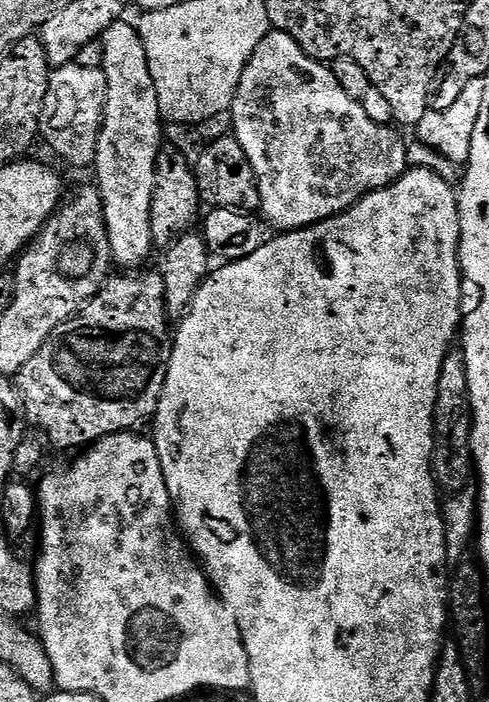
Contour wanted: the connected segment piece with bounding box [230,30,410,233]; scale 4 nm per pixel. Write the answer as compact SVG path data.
M269 31L268 36L258 46L258 50L254 50L246 70L242 70L242 78L236 87L234 102L230 109L231 116L233 128L231 131L234 133L236 141L242 146L242 150L246 150L246 158L250 158L250 166L256 175L256 185L260 195L259 215L273 229L279 230L281 233L297 232L299 228L308 228L311 224L317 224L332 216L337 216L339 212L345 212L347 208L354 206L366 194L390 186L398 177L403 176L410 167L407 160L408 144L395 132L397 129L374 123L366 114L363 103L355 97L348 96L342 90L331 67L325 66L319 60L311 60L285 32Z

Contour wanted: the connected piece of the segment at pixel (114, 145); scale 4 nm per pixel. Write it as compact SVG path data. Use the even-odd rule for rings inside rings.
M124 18L117 20L99 39L106 102L104 126L96 143L94 184L100 190L104 207L104 225L113 265L120 270L140 270L147 265L144 263L148 255L154 252L150 202L156 185L156 159L162 150L162 121L139 27L126 21Z

